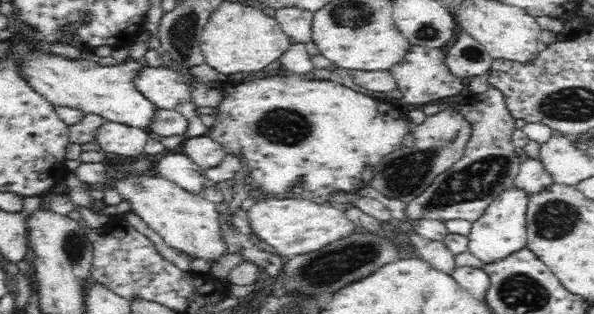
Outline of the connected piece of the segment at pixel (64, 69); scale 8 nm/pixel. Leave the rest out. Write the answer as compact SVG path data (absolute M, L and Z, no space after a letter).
M46 55L28 62L30 85L53 105L80 110L84 115L94 115L104 123L120 124L140 131L153 131L160 109L146 99L137 86L137 76L148 63L138 62L130 55L120 58L116 64L102 66L88 59L72 60L60 55Z

